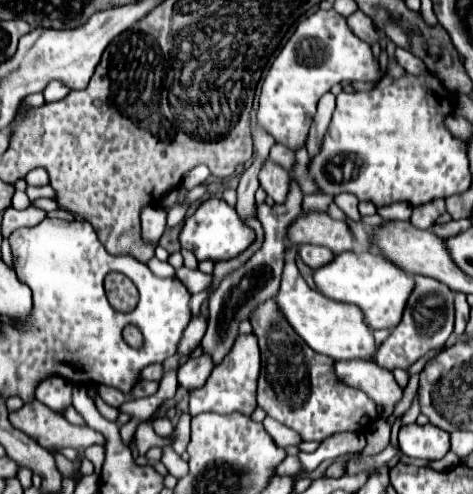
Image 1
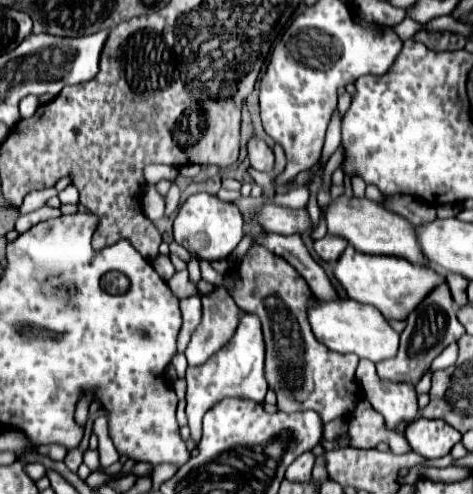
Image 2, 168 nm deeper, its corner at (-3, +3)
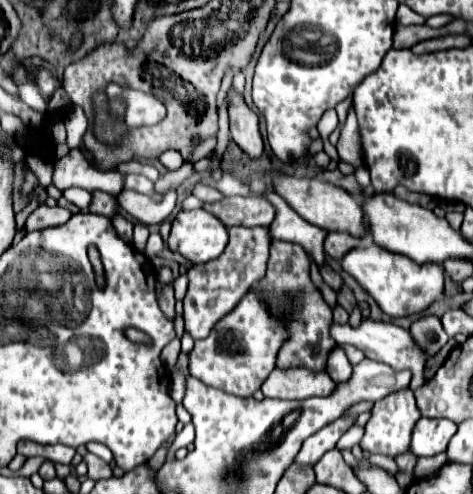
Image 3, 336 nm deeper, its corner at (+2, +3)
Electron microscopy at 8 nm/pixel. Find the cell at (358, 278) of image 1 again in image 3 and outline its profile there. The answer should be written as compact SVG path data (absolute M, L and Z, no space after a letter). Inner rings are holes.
M378 245L350 249L342 257L340 265L390 317L406 317L420 313L428 305L432 305L434 299L444 291L444 269L440 265L418 265L410 257L402 257L400 253L392 253Z

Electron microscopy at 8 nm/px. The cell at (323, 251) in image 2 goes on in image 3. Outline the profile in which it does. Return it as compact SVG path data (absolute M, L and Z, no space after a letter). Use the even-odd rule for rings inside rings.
M328 233L324 239L324 251L334 259L344 257L344 253L356 245L360 245L360 241L356 241L356 237L348 237L348 233Z

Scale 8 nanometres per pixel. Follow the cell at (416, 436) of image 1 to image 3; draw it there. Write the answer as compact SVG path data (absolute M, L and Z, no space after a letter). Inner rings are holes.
M418 419L412 431L410 451L418 457L432 457L446 451L456 425L448 419Z

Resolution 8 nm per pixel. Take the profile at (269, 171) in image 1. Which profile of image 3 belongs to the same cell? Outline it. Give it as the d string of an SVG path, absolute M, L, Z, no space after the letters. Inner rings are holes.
M238 93L230 95L228 105L230 115L230 135L234 143L252 159L260 157L264 151L264 143L258 131L258 115L244 103L244 97Z

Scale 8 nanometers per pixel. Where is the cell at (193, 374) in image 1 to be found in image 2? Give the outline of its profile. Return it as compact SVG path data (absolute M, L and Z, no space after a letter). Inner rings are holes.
M227 281L225 285L217 285L211 293L201 295L201 323L185 349L189 365L201 365L215 351L219 351L229 341L229 337L233 337L237 323L239 309L229 295Z

